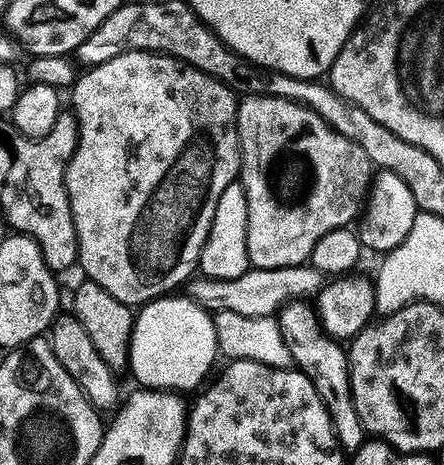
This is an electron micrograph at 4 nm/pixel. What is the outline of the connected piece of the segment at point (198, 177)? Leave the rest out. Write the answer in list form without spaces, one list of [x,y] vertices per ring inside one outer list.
[[[130,53],[120,55],[117,59],[109,59],[109,63],[90,66],[75,82],[74,89],[70,90],[69,105],[76,123],[79,124],[79,142],[73,159],[67,162],[65,187],[69,195],[69,207],[73,211],[73,223],[77,227],[78,268],[83,269],[82,276],[97,283],[97,287],[105,287],[105,291],[109,291],[109,295],[113,295],[117,303],[125,303],[132,307],[148,305],[150,301],[157,301],[160,297],[182,290],[179,288],[183,284],[184,288],[199,269],[201,251],[209,239],[213,215],[217,215],[217,202],[221,200],[221,195],[225,195],[225,190],[236,184],[241,177],[239,107],[236,94],[217,79],[205,75],[200,69],[194,69],[184,61],[177,60],[176,57],[164,57],[162,53]]]

